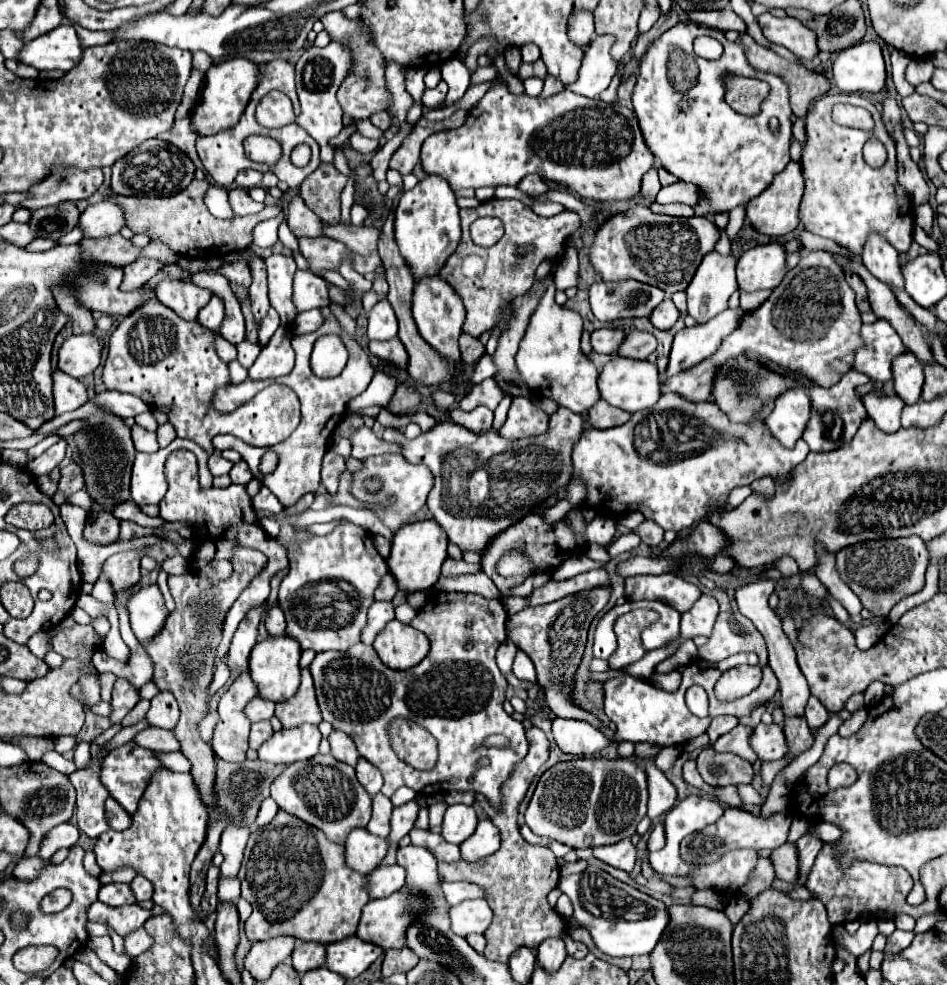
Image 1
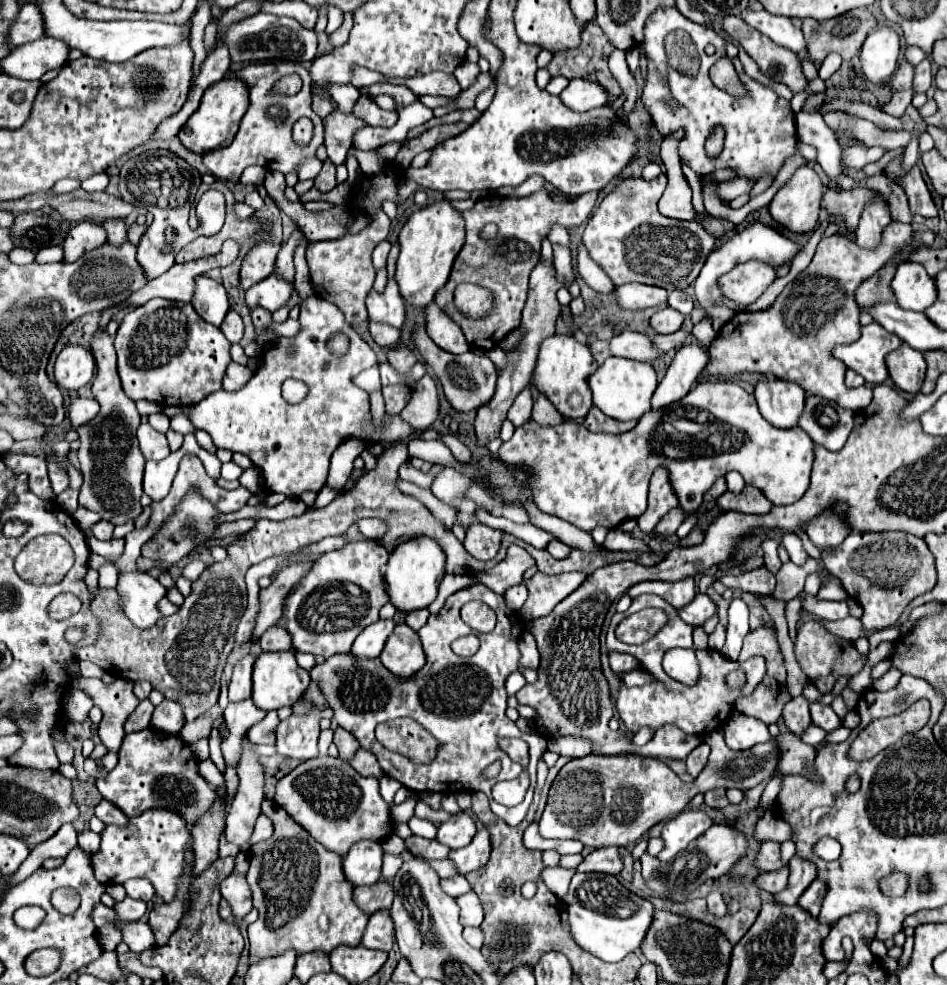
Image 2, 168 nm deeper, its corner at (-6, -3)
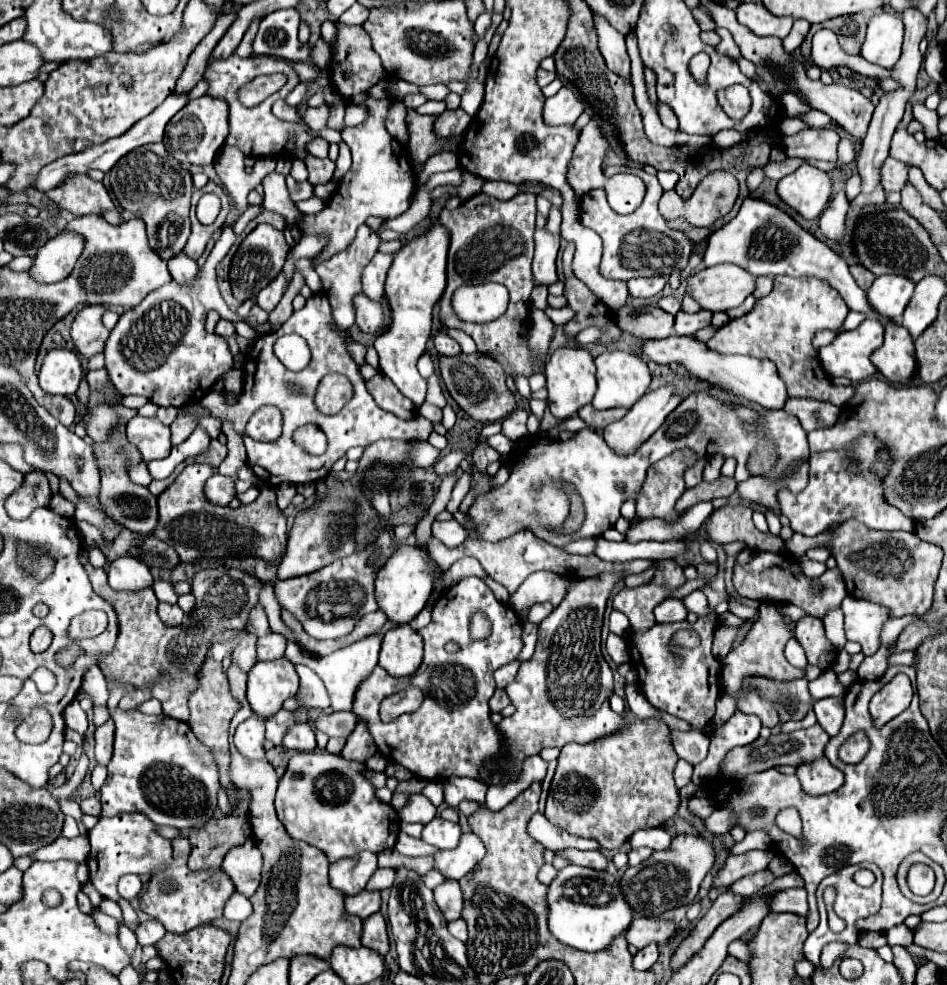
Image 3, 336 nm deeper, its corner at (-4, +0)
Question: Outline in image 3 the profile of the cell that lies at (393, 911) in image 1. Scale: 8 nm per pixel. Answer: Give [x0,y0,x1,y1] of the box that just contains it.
[362,913,388,955]

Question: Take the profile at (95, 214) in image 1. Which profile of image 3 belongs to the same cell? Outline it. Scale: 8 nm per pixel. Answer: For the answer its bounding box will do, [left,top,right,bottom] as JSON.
[30,231,84,283]

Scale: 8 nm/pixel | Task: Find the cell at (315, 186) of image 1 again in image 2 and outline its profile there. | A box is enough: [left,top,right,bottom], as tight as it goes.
[314,160,336,192]

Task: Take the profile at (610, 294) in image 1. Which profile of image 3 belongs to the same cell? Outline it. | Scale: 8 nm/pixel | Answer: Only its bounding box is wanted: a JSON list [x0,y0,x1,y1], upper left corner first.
[628,277,666,299]

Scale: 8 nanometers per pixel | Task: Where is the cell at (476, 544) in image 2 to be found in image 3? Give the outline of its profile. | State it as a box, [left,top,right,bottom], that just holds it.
[432,521,468,545]

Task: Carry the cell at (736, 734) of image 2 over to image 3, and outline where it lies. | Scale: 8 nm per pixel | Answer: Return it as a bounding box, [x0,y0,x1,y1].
[692,711,762,787]

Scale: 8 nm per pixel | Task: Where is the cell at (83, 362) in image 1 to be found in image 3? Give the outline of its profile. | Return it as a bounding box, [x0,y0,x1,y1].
[38,349,82,395]

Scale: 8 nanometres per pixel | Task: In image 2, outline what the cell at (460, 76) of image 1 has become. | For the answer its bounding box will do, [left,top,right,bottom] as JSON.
[454,60,480,90]

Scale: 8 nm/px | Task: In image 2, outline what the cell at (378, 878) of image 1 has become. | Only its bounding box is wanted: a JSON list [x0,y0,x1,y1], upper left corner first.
[354,880,394,916]

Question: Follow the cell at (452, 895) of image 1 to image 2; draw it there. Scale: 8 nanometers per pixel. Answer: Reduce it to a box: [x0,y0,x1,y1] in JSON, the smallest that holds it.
[440,876,470,896]

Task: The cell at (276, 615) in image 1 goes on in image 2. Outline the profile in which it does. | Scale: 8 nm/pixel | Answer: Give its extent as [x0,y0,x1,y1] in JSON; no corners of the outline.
[260,626,292,652]

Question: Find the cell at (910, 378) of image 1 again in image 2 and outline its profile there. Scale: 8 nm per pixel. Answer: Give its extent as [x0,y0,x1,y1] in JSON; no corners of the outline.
[886,344,926,394]

